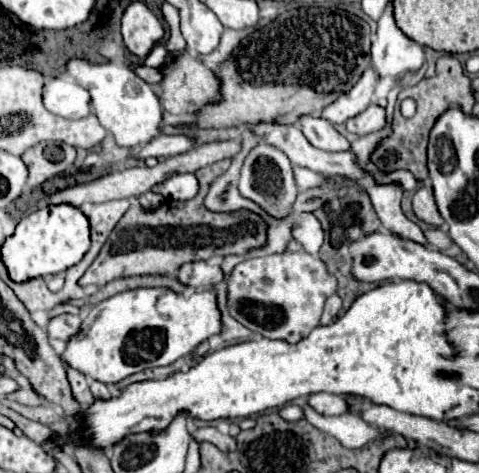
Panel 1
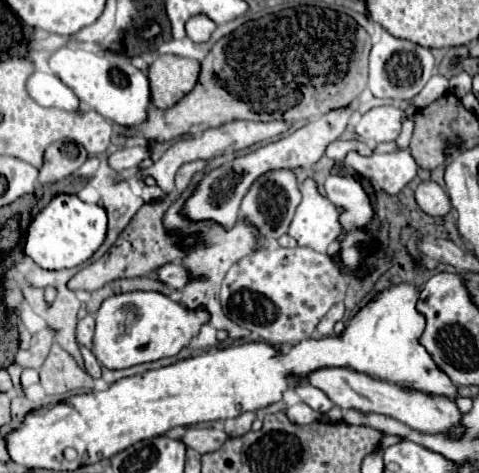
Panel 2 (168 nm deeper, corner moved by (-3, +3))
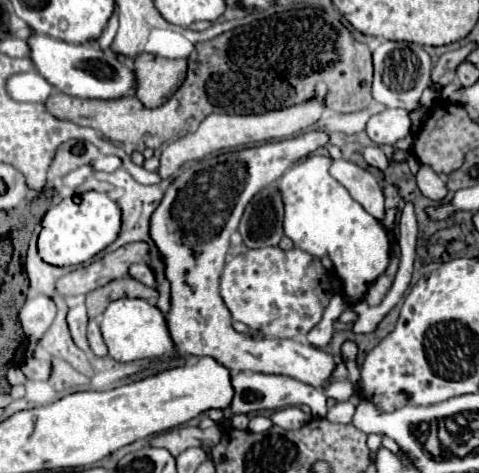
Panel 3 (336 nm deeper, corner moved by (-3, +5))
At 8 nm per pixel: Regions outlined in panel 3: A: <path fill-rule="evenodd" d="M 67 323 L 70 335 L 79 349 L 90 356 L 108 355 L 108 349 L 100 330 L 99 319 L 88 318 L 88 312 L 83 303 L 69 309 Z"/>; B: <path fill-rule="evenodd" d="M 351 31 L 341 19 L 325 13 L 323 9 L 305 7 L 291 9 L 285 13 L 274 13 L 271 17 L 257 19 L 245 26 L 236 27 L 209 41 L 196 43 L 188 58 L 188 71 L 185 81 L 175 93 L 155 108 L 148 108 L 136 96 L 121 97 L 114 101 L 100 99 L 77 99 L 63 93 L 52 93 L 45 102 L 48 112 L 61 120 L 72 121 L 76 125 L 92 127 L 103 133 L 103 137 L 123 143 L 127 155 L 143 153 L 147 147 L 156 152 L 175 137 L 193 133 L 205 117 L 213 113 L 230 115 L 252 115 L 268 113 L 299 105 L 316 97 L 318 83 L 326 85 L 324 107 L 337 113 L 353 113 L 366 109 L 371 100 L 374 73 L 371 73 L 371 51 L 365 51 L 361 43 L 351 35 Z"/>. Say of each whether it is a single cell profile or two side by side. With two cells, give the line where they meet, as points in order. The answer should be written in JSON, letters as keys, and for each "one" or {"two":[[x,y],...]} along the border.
{"A":{"two":[[88,318],[85,336],[92,354]]},"B":"one"}

